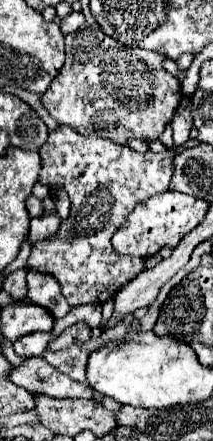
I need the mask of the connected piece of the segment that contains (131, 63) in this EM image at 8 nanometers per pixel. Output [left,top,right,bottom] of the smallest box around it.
[42,23,182,143]

